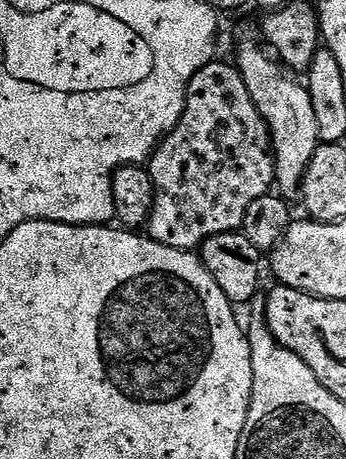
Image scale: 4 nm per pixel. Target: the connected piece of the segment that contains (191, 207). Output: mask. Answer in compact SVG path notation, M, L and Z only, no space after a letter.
M212 61L209 65L205 65L205 69L198 71L193 77L193 81L189 81L181 121L159 142L159 146L156 147L154 155L149 160L151 180L155 186L155 200L151 210L151 220L147 223L146 230L156 243L178 251L195 251L202 248L203 242L209 237L239 231L245 221L245 209L249 209L249 205L253 205L253 201L257 201L257 197L265 197L275 187L275 153L271 150L271 130L261 117L261 113L257 113L257 105L253 105L253 97L249 97L249 89L245 89L245 81L241 77L239 68L230 62L227 62L228 64L219 62Z

